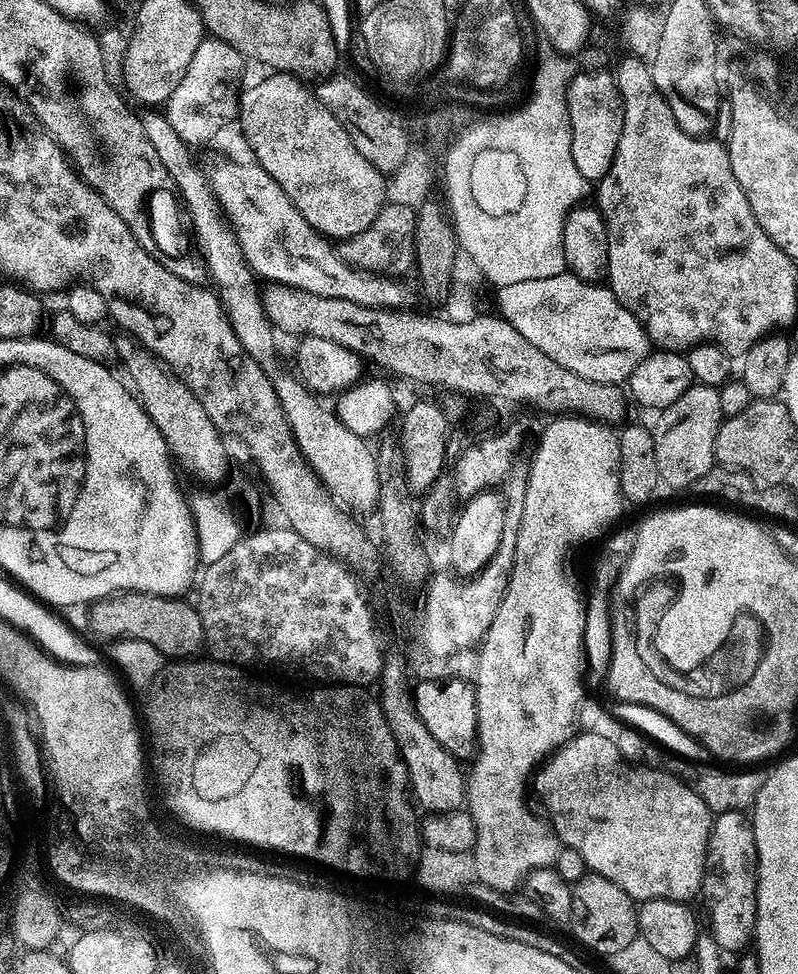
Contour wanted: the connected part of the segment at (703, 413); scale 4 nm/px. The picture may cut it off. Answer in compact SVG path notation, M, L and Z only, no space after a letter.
M693 383L682 397L678 398L678 402L663 409L659 416L660 422L656 425L653 436L661 483L665 487L668 485L678 490L691 489L694 482L716 464L714 442L725 417L720 391L705 384Z

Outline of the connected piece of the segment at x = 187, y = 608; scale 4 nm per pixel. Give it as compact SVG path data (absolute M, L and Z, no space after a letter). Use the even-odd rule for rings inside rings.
M121 592L107 596L107 603L95 601L86 618L100 635L150 642L164 658L192 658L199 648L205 647L199 607L195 603L187 604L184 598L149 592Z

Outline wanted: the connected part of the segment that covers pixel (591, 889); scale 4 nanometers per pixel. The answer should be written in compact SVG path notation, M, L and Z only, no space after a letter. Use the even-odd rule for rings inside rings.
M595 874L583 876L572 885L572 901L574 910L570 921L570 929L592 952L601 958L617 954L625 949L638 935L638 904L610 878L602 878Z

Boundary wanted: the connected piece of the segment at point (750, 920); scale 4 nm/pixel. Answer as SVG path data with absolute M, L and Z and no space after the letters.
M743 811L721 812L713 819L702 897L708 906L707 928L725 953L739 953L753 943L756 931L756 843L752 821Z

